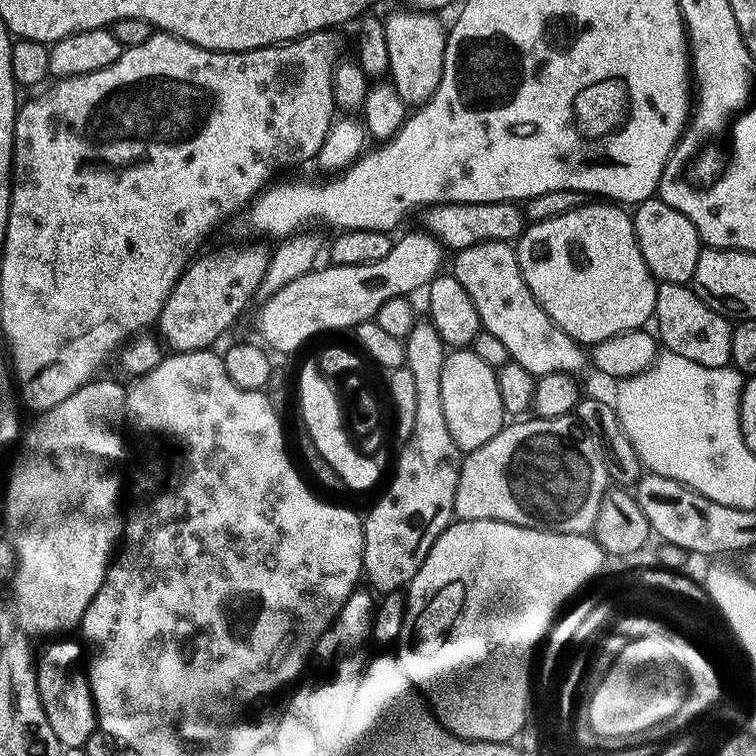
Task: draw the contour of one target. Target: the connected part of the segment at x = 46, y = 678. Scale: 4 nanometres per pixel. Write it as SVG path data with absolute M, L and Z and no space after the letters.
M56 638L44 649L39 649L34 660L36 685L42 698L42 706L46 710L46 718L54 730L54 738L58 738L61 749L84 748L92 735L97 735L96 706L92 702L92 688L88 684L87 675L83 671L76 672L76 663L80 660L81 645L68 638Z

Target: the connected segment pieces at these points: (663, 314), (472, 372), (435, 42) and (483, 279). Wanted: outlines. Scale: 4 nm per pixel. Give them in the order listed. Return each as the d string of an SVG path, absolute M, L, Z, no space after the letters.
M661 283L657 287L655 324L659 343L667 351L682 354L682 358L690 358L690 362L698 362L698 366L729 367L733 325L729 317L706 306L689 285Z
M471 347L449 351L444 357L444 361L442 362L442 414L446 414L446 430L450 430L450 438L454 438L454 442L461 453L467 454L478 450L478 446L490 442L490 438L494 438L494 434L498 434L506 423L506 413L502 406L502 394L498 394L498 378L496 374L497 369L490 367L486 362L482 362L482 358L478 358L478 354L474 354Z
M411 10L412 12L392 12L384 20L386 30L386 46L390 58L390 82L398 90L398 98L409 106L419 106L427 102L438 90L438 82L442 82L442 70L444 69L444 55L446 54L446 24L440 21L439 15L431 12Z
M502 240L482 242L463 248L455 253L454 259L451 275L456 276L458 282L466 286L466 294L474 298L483 331L500 339L515 363L526 366L535 377L555 372L580 374L584 364L586 368L585 349L571 340L548 317L546 310L538 306L534 294L530 294L530 286L526 286L526 278L522 278L516 250L511 243Z

